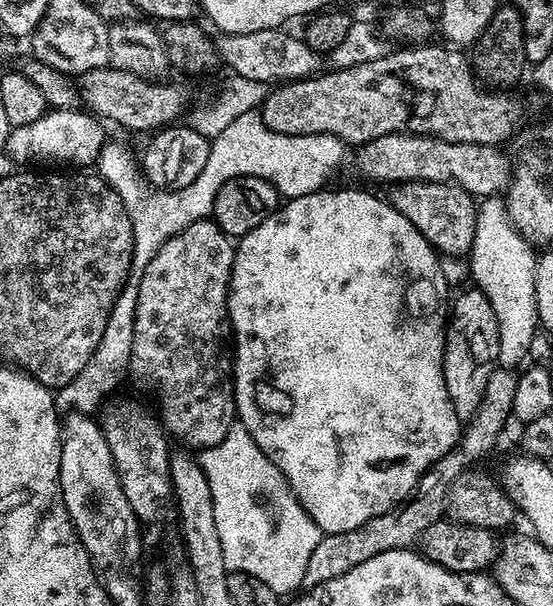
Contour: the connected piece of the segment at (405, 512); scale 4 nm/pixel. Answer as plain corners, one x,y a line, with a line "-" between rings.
436,485
423,489
421,488
411,499
397,505
395,509
382,515
374,515
374,519
366,519
366,523
362,523
362,527
354,527
354,531
321,536
318,547
314,549
314,555
310,555
304,585
311,587
326,579
346,575
350,567
358,567
358,563
366,563
366,559
374,559
374,555
382,555
382,551
413,546
419,540
422,531
426,531
426,527
430,527
441,516
442,502
446,497
445,490
440,490

